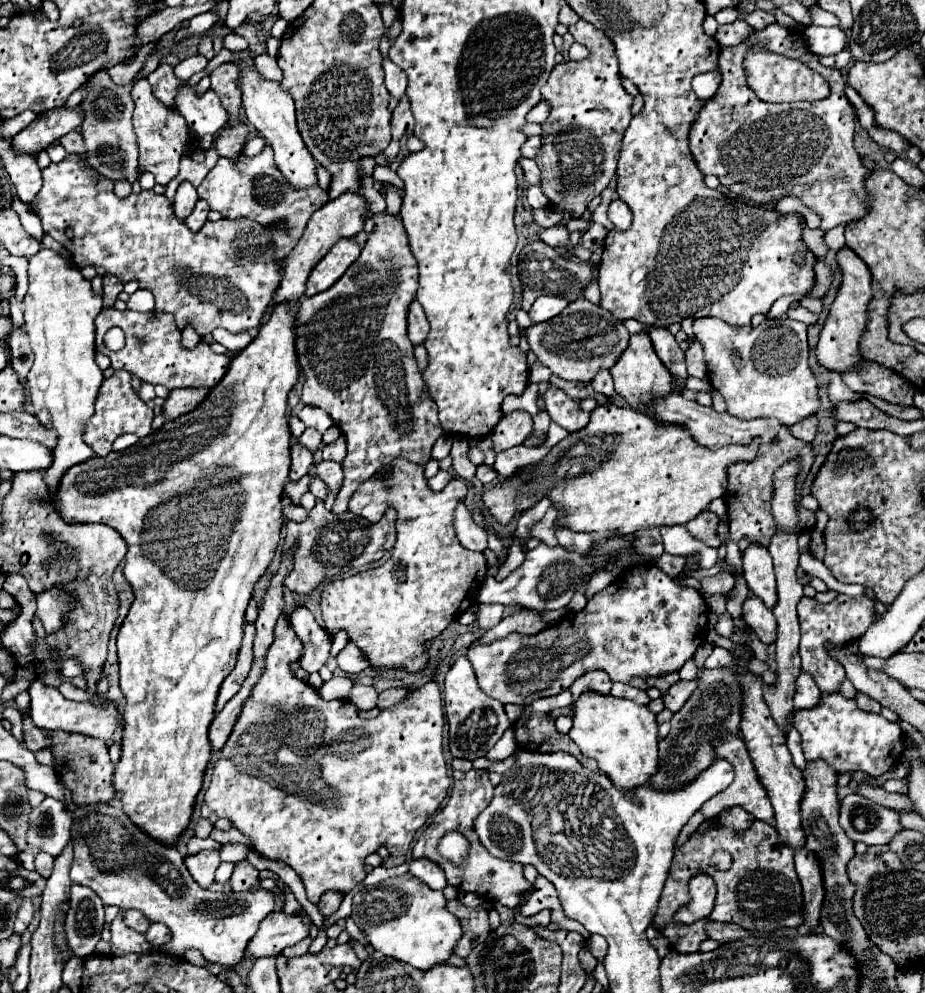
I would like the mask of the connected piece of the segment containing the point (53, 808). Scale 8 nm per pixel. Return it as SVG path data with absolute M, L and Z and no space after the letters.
M45 798L29 812L27 844L37 846L41 852L59 856L71 840L73 816L65 812L65 804L53 798Z

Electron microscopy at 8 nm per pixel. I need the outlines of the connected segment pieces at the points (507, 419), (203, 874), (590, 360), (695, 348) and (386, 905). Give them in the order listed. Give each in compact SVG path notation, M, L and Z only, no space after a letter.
M513 410L501 418L497 428L493 430L493 450L501 452L513 446L523 444L523 440L531 434L531 422L529 412L525 410Z
M199 852L193 856L185 856L185 866L201 888L209 888L213 884L213 876L219 864L219 852Z
M581 298L571 302L559 316L533 324L525 330L519 330L517 322L509 322L509 336L525 336L529 348L537 356L537 362L545 364L551 374L563 380L579 380L591 382L599 368L611 368L617 356L627 348L629 332L621 324L621 320L613 318L611 312L591 304L589 300Z
M697 340L689 342L689 348L685 350L685 364L687 364L689 376L695 376L695 378L705 378L707 376L703 350L701 350L701 344Z
M403 874L359 890L353 896L351 918L375 950L419 970L427 970L433 964L443 964L453 952L455 942L461 938L461 924L447 912L445 904L443 892L435 892L415 876Z

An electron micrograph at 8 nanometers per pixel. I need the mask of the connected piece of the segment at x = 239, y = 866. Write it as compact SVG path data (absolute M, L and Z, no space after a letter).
M241 860L235 864L235 870L231 874L231 880L229 880L229 886L231 886L231 892L243 892L243 890L251 890L251 888L257 888L261 884L259 880L259 870L253 868L247 860Z

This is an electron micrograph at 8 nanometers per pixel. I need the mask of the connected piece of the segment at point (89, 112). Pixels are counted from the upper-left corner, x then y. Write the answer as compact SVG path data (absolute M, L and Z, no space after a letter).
M107 70L95 72L87 82L87 96L81 100L83 110L83 124L81 124L81 136L85 140L87 148L87 164L95 168L101 176L109 180L121 180L127 178L129 182L135 180L137 172L137 136L131 126L131 112L133 112L133 100L129 96L132 85L117 86L109 78Z

